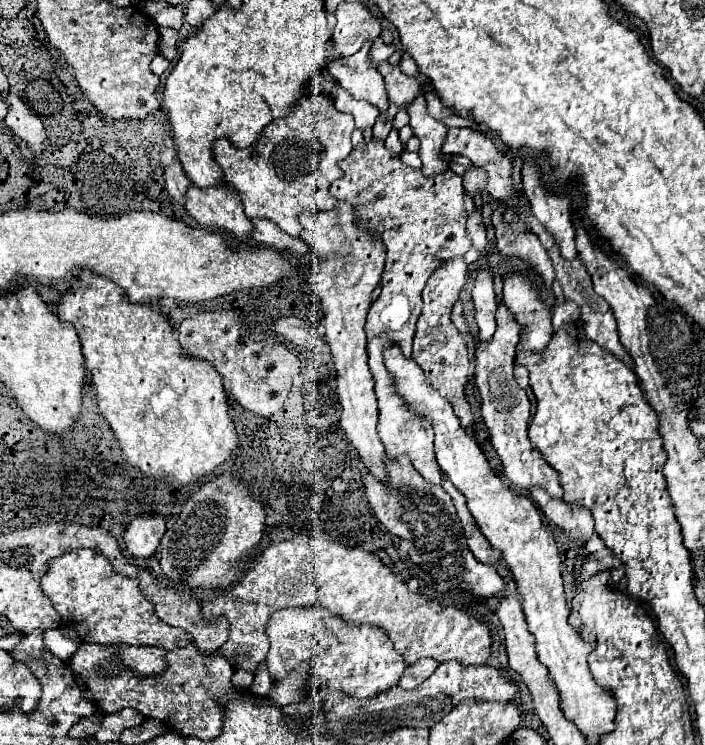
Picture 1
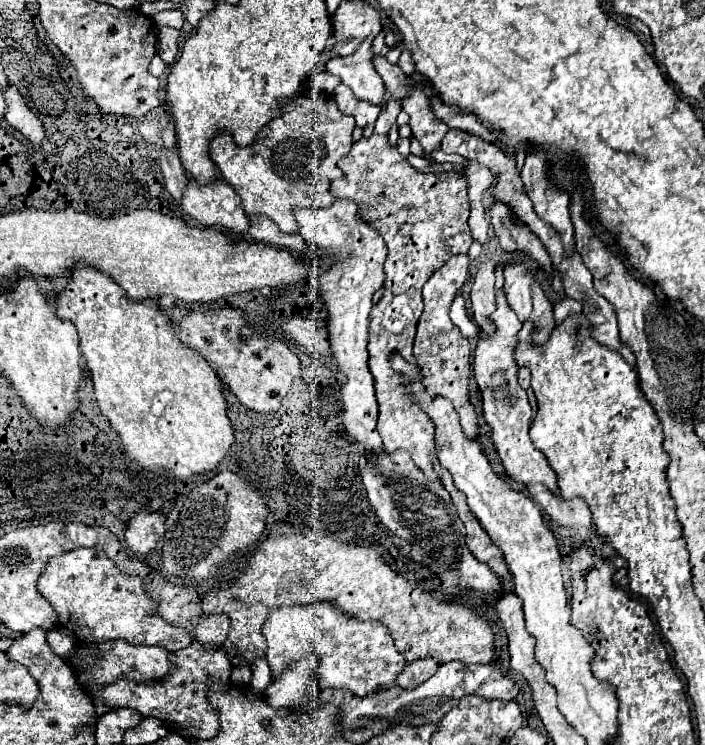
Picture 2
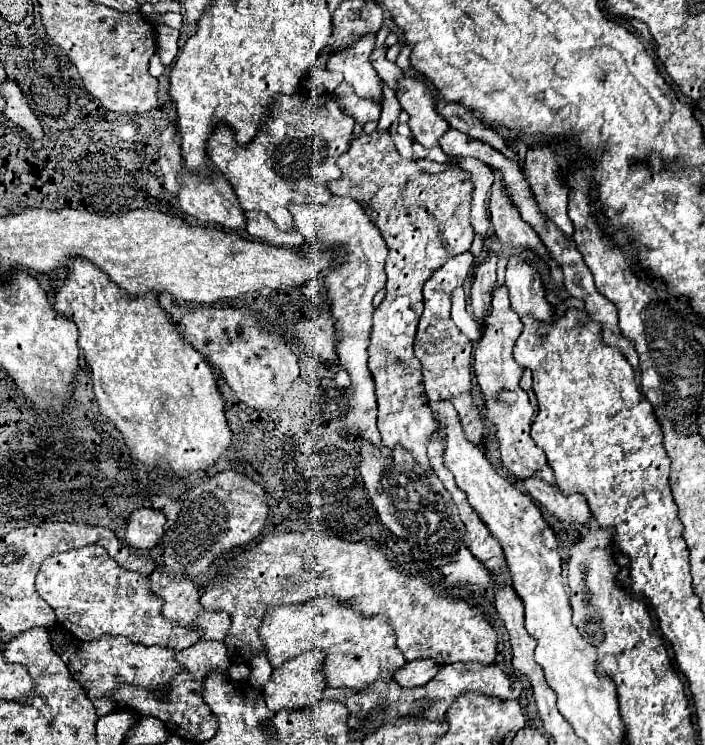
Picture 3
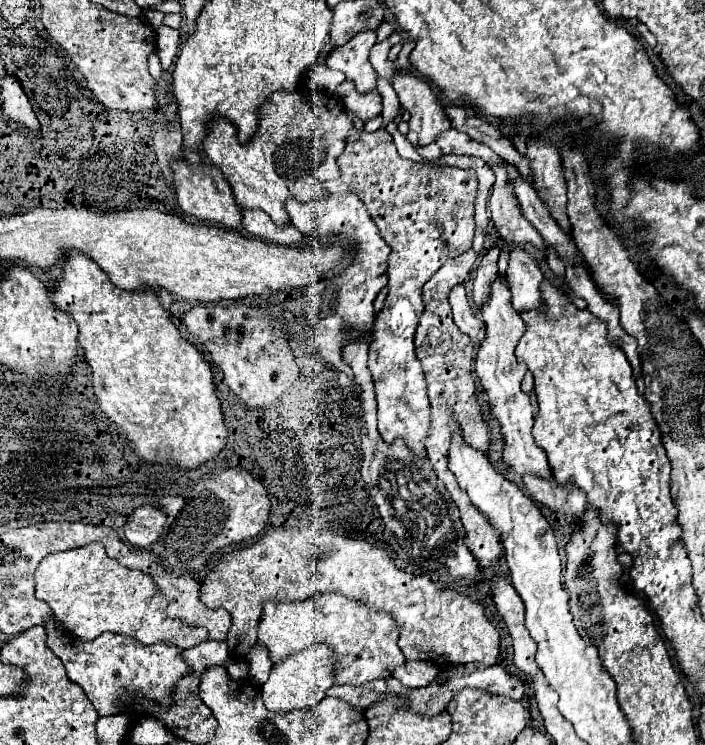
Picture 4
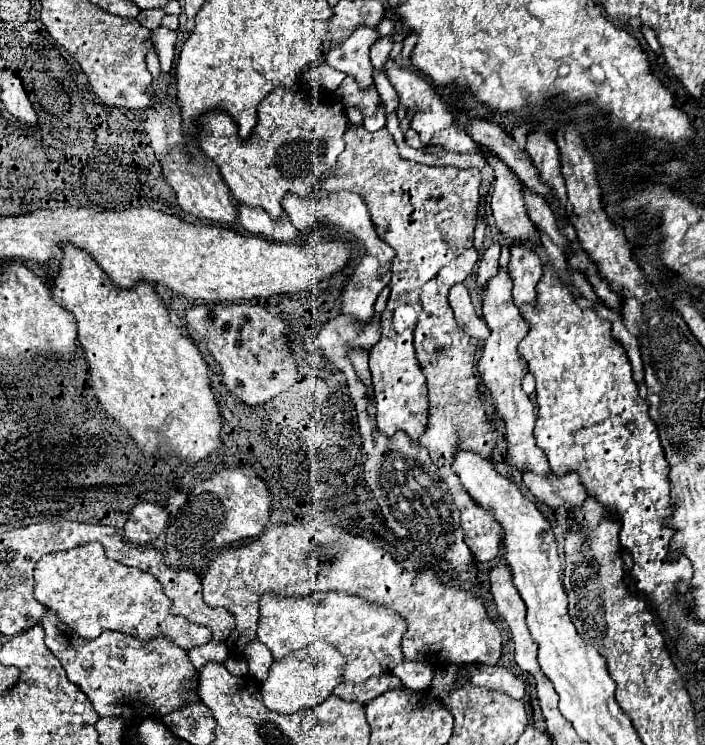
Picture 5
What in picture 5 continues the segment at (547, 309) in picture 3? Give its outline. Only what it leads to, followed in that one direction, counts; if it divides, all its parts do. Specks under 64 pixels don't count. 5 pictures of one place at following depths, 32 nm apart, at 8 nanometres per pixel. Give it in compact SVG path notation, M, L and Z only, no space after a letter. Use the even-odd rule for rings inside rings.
M514 244L510 248L508 272L514 282L514 288L512 288L514 304L520 308L524 304L536 302L536 286L544 274L540 258L530 248Z

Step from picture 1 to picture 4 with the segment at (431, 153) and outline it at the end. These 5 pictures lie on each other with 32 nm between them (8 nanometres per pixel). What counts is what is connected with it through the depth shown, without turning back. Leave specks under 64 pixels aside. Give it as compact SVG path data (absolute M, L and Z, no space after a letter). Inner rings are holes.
M398 72L392 86L400 98L400 104L410 112L410 130L418 134L418 144L432 144L440 132L450 128L450 120L442 112L436 92L424 80L412 72Z

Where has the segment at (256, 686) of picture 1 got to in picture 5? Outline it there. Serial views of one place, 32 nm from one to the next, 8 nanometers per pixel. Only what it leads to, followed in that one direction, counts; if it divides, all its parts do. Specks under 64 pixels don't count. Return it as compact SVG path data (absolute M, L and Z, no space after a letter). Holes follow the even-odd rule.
M254 640L252 646L246 650L246 660L248 660L248 674L256 682L264 682L268 678L268 670L272 666L272 654L266 646L262 646L258 640Z

